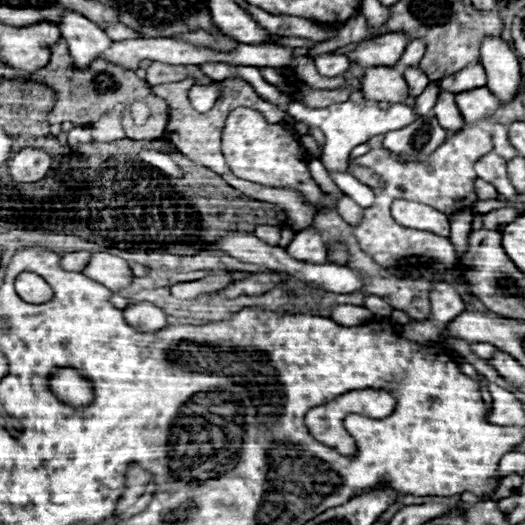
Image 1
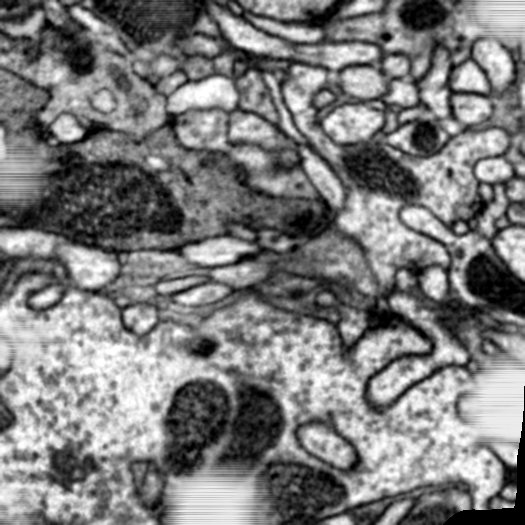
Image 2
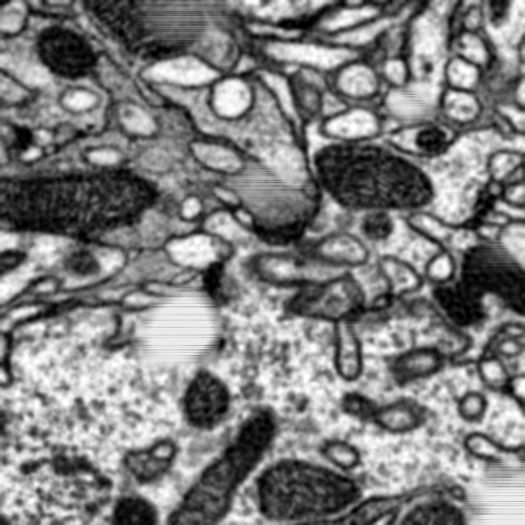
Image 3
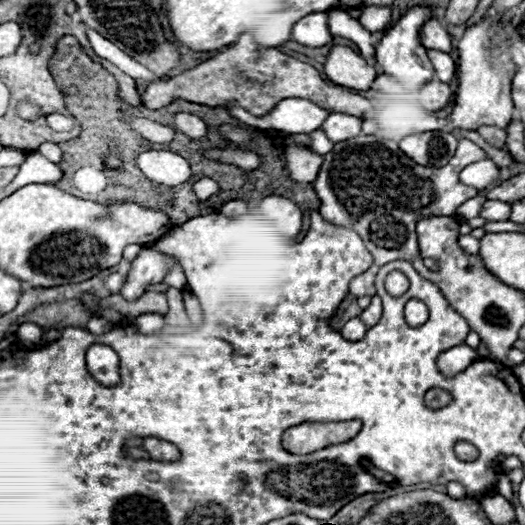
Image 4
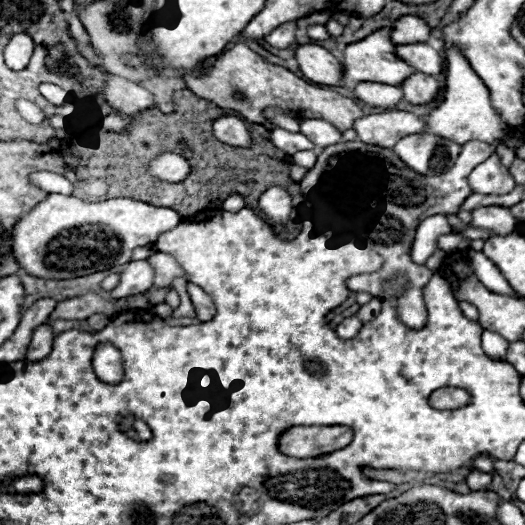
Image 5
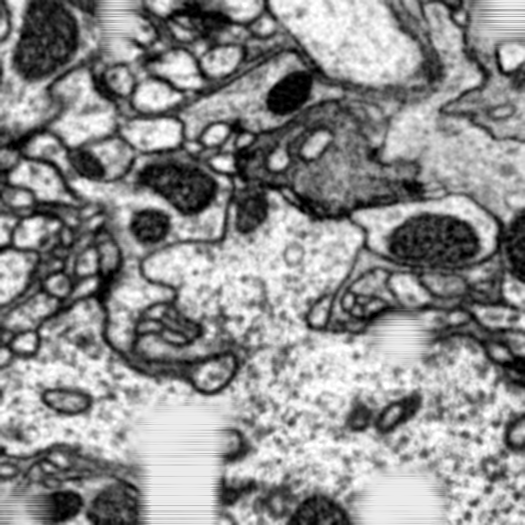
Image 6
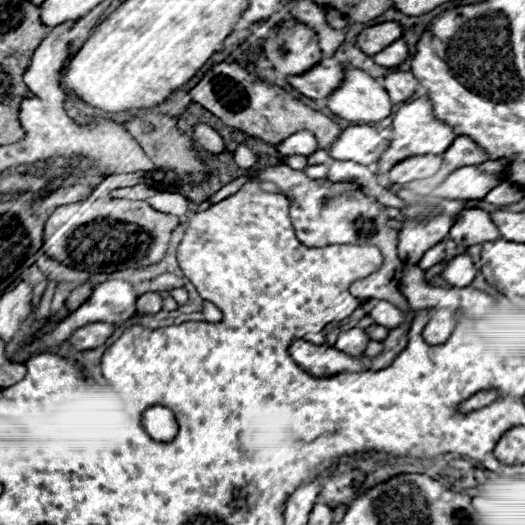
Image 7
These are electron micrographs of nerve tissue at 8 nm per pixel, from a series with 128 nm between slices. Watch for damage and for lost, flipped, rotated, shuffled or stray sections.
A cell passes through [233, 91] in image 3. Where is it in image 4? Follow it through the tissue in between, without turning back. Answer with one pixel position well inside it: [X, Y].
[293, 116]

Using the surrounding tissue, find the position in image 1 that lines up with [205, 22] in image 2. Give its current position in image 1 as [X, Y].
[217, 32]

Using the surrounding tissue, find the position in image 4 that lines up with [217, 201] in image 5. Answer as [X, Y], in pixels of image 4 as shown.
[219, 205]

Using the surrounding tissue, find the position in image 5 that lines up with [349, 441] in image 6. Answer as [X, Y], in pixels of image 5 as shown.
[172, 444]

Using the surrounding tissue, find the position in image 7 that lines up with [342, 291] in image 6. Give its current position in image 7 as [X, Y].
[183, 281]

